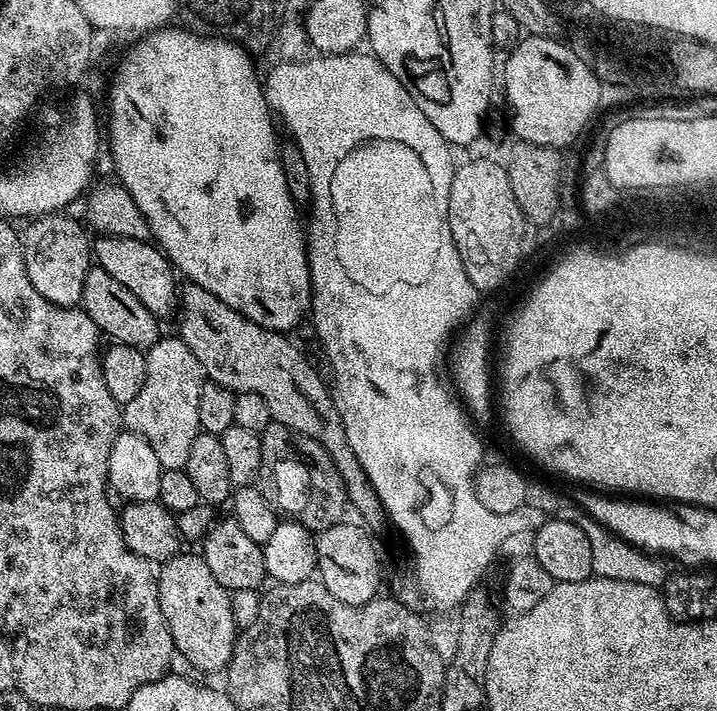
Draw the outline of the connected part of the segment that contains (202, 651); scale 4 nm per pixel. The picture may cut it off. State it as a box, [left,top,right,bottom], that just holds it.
[158,554,238,673]

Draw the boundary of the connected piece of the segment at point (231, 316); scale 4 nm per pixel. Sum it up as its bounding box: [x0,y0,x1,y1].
[178,282,382,520]

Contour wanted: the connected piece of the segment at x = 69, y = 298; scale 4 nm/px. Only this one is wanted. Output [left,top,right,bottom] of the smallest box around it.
[20,210,94,308]

